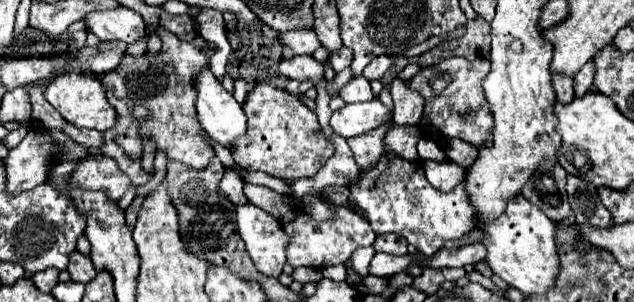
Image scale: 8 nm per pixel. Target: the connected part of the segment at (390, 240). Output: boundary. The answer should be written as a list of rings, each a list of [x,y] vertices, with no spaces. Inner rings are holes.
[[[395,233],[377,235],[373,247],[375,247],[375,251],[383,251],[389,255],[407,255],[407,241]]]

